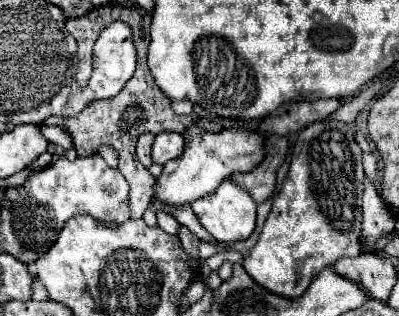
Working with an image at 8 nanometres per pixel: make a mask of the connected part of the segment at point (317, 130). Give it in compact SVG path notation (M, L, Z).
M317 121L299 131L293 147L291 169L283 187L273 197L273 207L261 229L257 245L245 257L245 271L265 289L275 295L295 299L303 295L315 275L333 267L341 257L357 257L363 253L361 245L361 195L363 195L363 163L361 149L355 143L353 129L341 121Z

